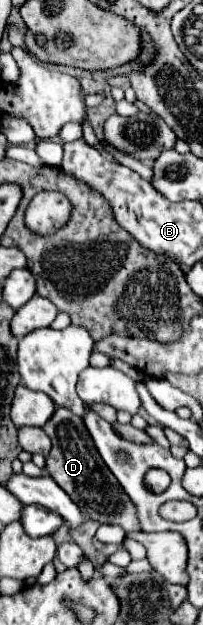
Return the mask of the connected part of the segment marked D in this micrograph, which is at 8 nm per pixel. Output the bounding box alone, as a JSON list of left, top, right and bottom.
[43,407,141,533]

